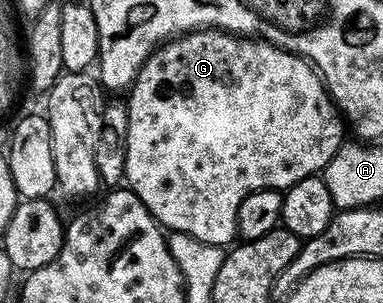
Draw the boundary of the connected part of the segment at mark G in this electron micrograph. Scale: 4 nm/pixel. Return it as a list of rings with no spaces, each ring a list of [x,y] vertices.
[[[194,30],[180,42],[169,42],[149,57],[149,61],[137,71],[137,77],[128,89],[127,107],[129,110],[129,129],[125,139],[125,175],[124,179],[131,185],[131,191],[141,199],[141,203],[156,219],[158,224],[174,232],[185,232],[203,243],[216,246],[229,246],[237,236],[237,207],[252,192],[262,190],[287,190],[292,184],[315,176],[331,162],[336,154],[338,141],[328,140],[321,136],[318,140],[285,140],[296,120],[305,116],[305,128],[313,132],[321,124],[321,104],[329,104],[331,97],[323,83],[322,77],[312,67],[305,66],[301,76],[297,73],[298,57],[292,52],[286,52],[268,40],[260,38],[242,38],[240,35],[224,30]]]

